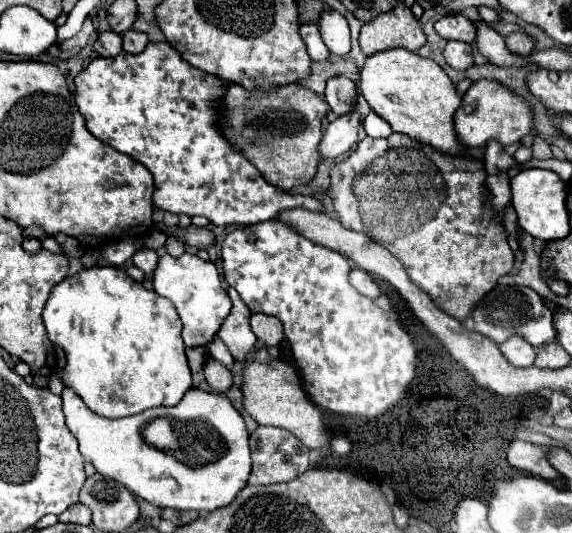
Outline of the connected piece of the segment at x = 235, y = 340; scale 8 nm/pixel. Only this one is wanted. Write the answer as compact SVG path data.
M227 288L227 294L233 302L233 308L225 318L225 322L221 324L221 330L217 332L217 336L227 344L235 360L245 360L245 356L251 350L255 350L255 340L257 340L249 326L251 310L247 308L247 304L243 304L241 296L233 288Z

